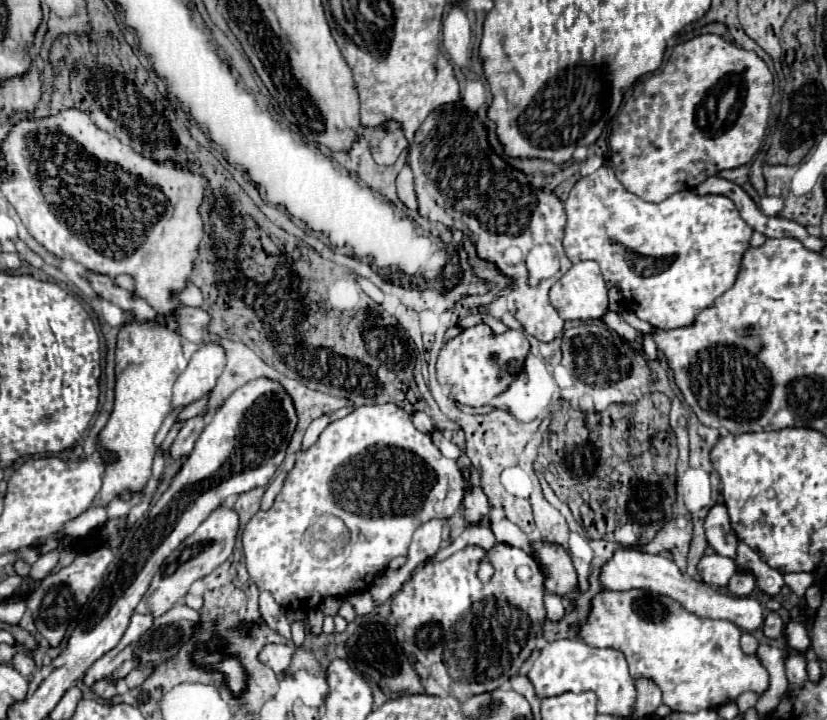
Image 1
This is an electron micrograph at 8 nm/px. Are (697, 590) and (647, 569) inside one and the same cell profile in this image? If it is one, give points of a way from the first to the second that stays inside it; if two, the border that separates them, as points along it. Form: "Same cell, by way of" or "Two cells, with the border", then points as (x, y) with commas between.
Same cell, by way of (672, 581)

